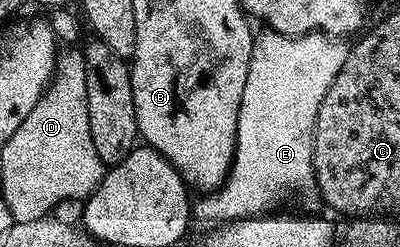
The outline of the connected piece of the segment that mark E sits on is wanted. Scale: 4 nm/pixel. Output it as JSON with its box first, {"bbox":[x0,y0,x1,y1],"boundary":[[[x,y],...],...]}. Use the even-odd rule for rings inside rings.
{"bbox":[194,29,349,225],"boundary":[[[264,29],[253,38],[250,53],[250,73],[246,73],[246,85],[242,88],[242,101],[238,109],[236,130],[236,156],[228,170],[224,184],[215,191],[207,192],[194,207],[197,220],[205,219],[208,225],[235,223],[238,219],[252,219],[263,215],[283,195],[297,191],[300,195],[316,191],[316,174],[312,164],[312,130],[318,117],[318,105],[326,97],[326,89],[338,77],[338,69],[346,65],[349,44],[323,33],[311,35],[283,35]]]}

